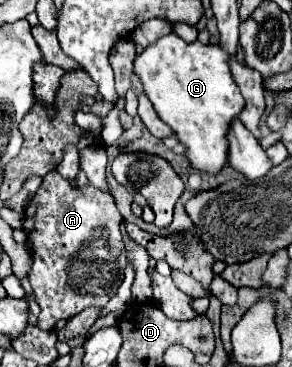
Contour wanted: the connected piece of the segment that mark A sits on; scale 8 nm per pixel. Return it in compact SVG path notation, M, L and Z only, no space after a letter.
M56 170L42 180L38 192L24 210L24 226L22 226L34 260L30 272L30 284L36 294L36 302L40 306L38 326L42 330L54 330L58 320L62 318L68 320L88 306L102 308L116 294L118 286L124 280L124 268L126 268L126 248L120 232L120 222L122 214L112 194L96 188L92 182L88 182L86 186L74 186L68 184Z

